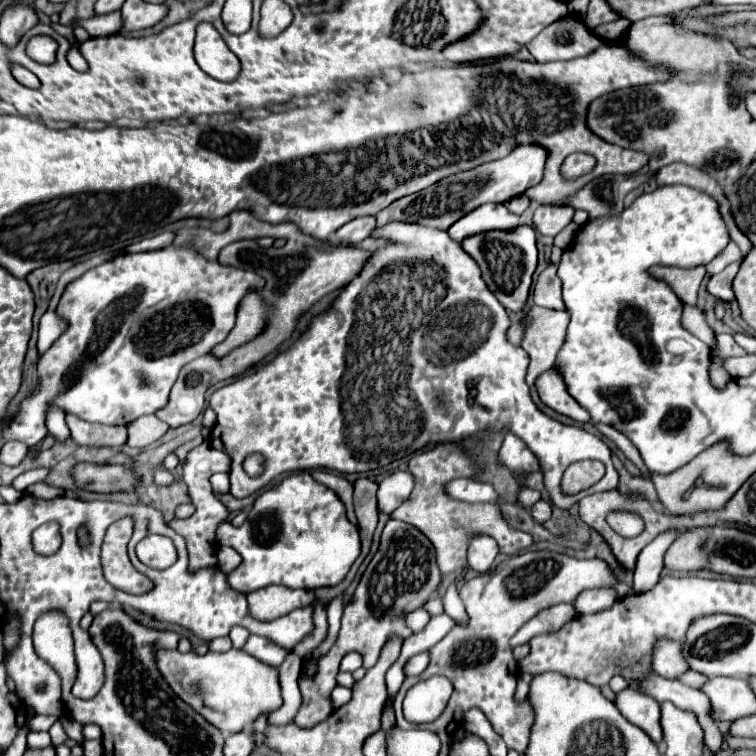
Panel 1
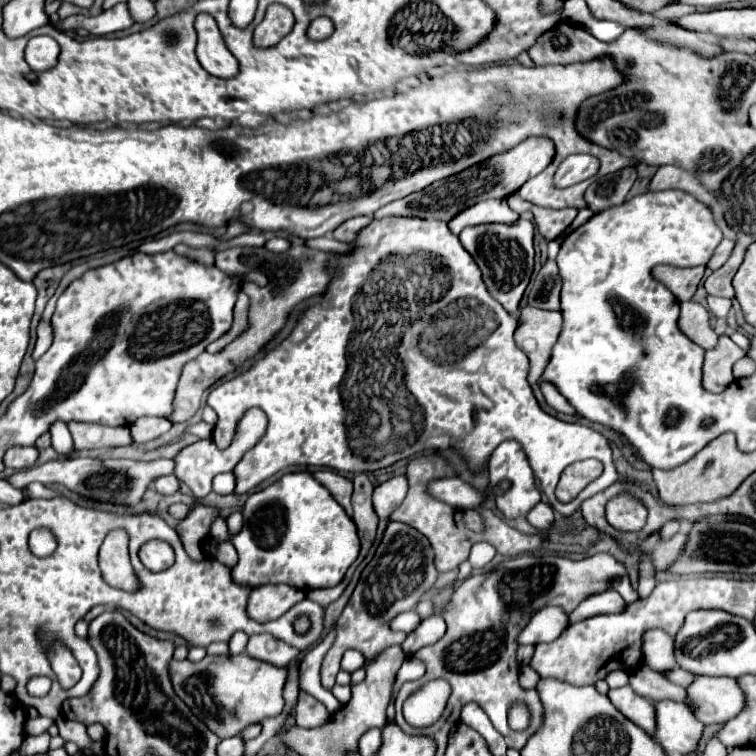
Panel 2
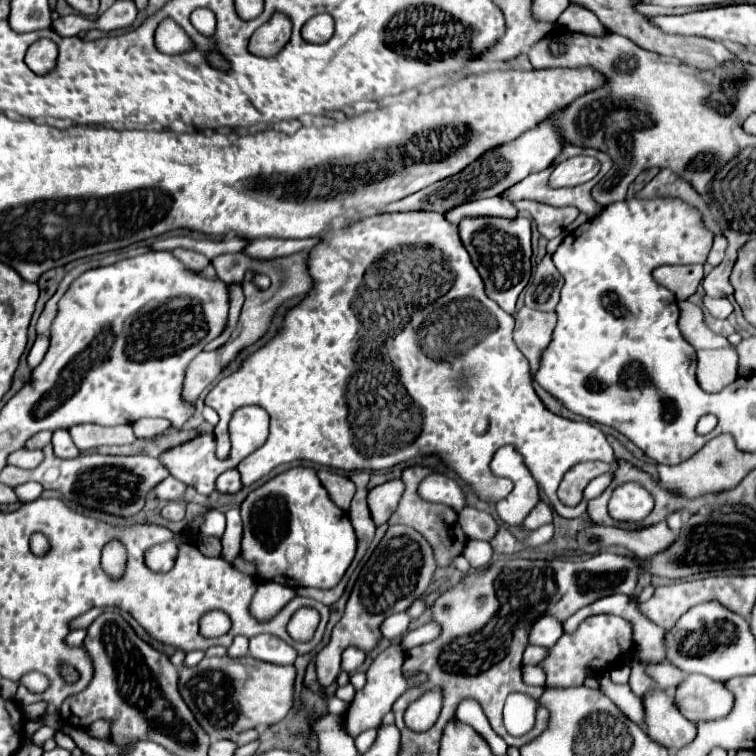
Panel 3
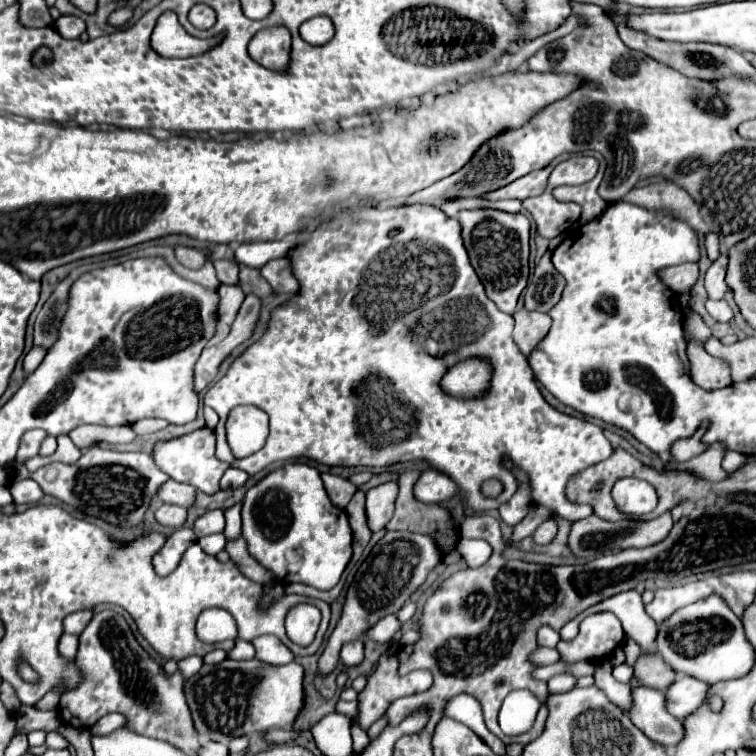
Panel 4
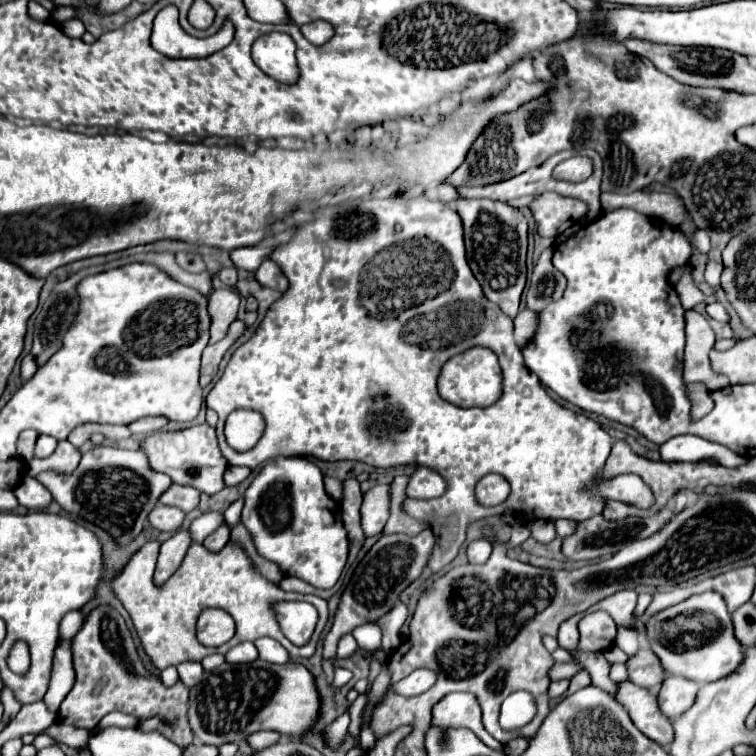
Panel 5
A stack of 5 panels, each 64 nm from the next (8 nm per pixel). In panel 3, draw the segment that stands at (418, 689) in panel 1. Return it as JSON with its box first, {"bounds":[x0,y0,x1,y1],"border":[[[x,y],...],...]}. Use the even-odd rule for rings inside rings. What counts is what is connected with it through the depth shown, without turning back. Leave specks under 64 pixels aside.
{"bounds":[404,690,442,730],"border":[[[432,690],[426,696],[418,698],[408,706],[408,712],[404,714],[406,726],[410,730],[428,730],[440,714],[440,704],[442,704],[440,690]]]}

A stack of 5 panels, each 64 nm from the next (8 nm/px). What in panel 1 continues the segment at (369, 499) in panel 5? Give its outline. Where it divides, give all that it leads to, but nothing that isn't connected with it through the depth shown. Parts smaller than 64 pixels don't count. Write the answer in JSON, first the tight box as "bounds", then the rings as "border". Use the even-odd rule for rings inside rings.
{"bounds":[378,472,414,514],"border":[[[394,472],[378,486],[378,510],[392,514],[412,492],[414,480],[410,472]]]}

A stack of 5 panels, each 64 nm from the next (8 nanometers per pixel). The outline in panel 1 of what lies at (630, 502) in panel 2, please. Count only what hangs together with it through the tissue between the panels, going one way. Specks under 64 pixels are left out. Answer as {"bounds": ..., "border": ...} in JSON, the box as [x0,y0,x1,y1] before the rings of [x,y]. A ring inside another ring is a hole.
{"bounds":[606,512,644,536],"border":[[[610,512],[606,520],[620,536],[636,536],[644,530],[644,520],[640,520],[636,512]]]}

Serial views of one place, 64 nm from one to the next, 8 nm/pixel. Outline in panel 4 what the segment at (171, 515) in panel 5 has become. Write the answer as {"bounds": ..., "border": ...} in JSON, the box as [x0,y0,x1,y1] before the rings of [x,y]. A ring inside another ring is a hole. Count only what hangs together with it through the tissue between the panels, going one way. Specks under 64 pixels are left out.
{"bounds":[156,504,186,528],"border":[[[162,504],[158,510],[156,510],[156,520],[162,524],[162,526],[170,526],[170,528],[180,528],[186,520],[186,508],[178,508],[178,506],[168,506],[168,504]]]}

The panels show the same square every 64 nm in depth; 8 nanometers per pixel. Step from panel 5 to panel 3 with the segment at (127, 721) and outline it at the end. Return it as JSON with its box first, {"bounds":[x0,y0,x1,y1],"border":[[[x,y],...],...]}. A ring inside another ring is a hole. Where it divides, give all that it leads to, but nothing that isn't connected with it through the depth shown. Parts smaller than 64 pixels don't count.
{"bounds":[88,720,112,738],"border":[[[98,720],[88,728],[88,734],[94,738],[110,738],[110,730],[112,730],[112,722],[108,720]]]}

